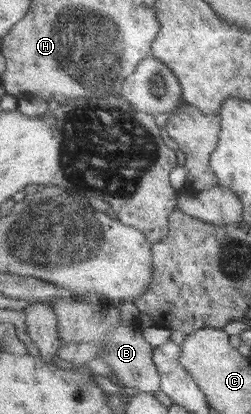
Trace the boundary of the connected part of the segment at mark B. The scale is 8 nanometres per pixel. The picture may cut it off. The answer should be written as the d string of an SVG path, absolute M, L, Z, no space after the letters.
M63 297L50 304L57 311L59 337L63 342L105 343L105 350L99 358L113 370L112 377L116 382L146 393L154 394L157 390L162 390L162 376L154 362L154 348L145 342L136 320L123 321L119 316L119 308L108 301L97 305Z

